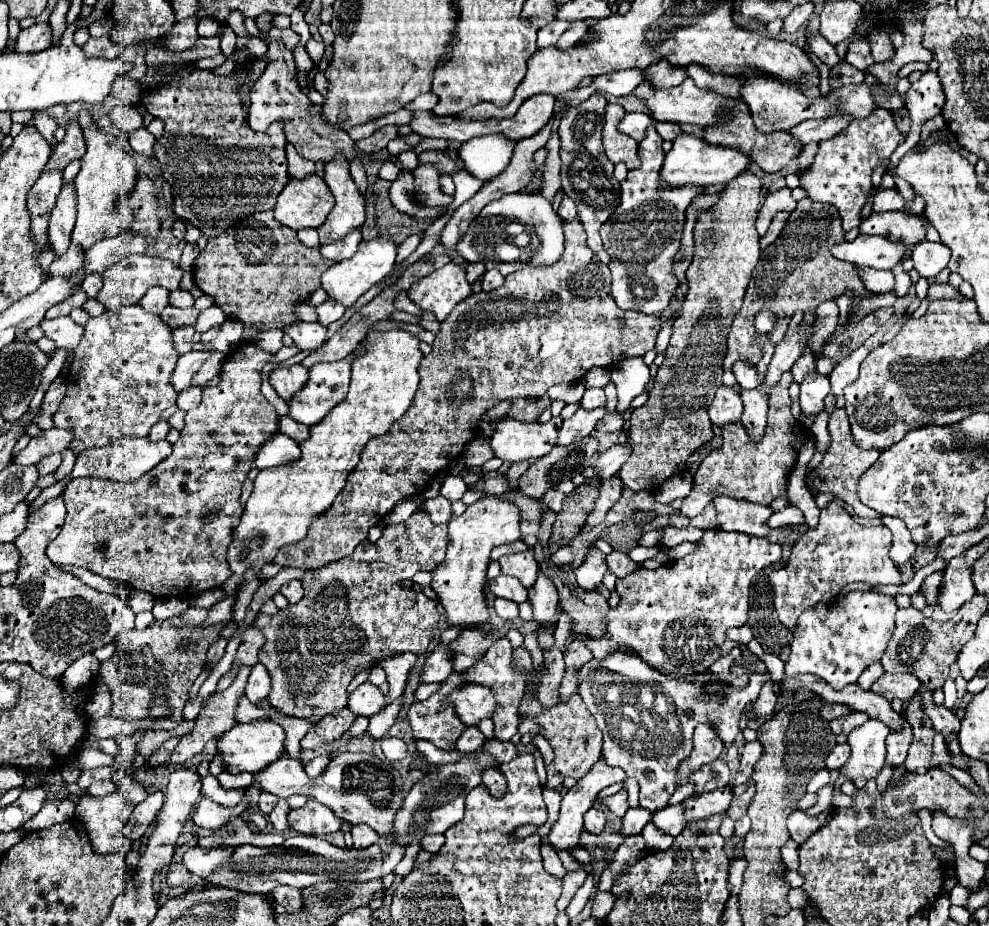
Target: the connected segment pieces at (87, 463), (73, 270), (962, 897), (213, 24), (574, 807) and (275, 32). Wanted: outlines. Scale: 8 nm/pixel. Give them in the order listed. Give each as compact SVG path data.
M140 437L140 439L118 439L106 447L96 447L90 451L84 451L78 459L76 465L72 469L72 473L68 475L70 479L74 477L100 477L100 479L114 479L114 481L136 481L140 479L144 473L148 473L152 467L156 467L158 461L166 459L172 453L172 445L164 439L164 441L150 441L148 437Z
M88 113L80 115L80 125L84 131L88 151L82 157L82 167L80 167L80 173L74 181L76 183L78 217L76 217L76 225L72 231L72 241L70 241L68 251L64 255L56 257L50 265L50 277L60 275L60 277L76 279L76 281L84 277L82 265L84 265L86 251L94 243L98 243L106 237L114 237L114 235L124 233L128 229L128 225L134 221L134 213L130 211L130 207L122 205L122 197L126 197L134 191L134 183L138 179L136 163L128 153L122 151L116 135L102 133L96 125L92 125L92 119Z
M954 885L952 891L950 891L950 901L952 905L960 905L960 907L966 907L966 899L968 899L968 889L962 887L962 885Z
M212 17L200 19L200 23L198 23L198 35L200 37L214 37L218 33L220 33L220 23L216 19L212 19Z
M598 759L598 761L588 769L588 773L586 773L582 779L578 779L578 783L576 783L574 787L570 787L568 793L562 797L560 817L558 817L558 821L552 825L552 829L550 829L550 833L548 833L548 841L552 843L552 847L554 847L554 849L572 849L572 847L578 843L578 837L580 837L580 833L582 833L580 821L582 821L584 811L588 811L590 805L594 805L598 793L600 793L604 787L608 787L608 785L612 785L612 783L624 781L624 777L626 777L626 775L624 775L622 769L610 767L604 759Z
M272 29L272 31L270 31L270 35L268 35L268 37L262 37L262 39L272 41L272 39L276 39L276 37L284 39L284 45L286 45L288 49L300 43L300 35L298 35L298 33L294 33L292 29Z

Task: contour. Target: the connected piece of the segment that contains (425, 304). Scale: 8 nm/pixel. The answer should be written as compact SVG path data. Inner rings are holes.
M448 263L426 279L420 279L408 293L408 297L422 307L432 311L438 321L444 321L456 303L464 301L472 293L472 283L466 279L466 271L454 263Z

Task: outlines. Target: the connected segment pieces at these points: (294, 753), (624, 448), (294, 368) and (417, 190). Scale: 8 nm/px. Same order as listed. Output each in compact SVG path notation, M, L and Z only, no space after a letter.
M276 711L274 715L270 715L270 719L276 721L276 723L280 723L280 725L284 727L284 731L286 731L286 753L288 753L290 757L294 757L294 759L300 759L300 751L302 751L300 739L304 737L304 733L306 733L314 723L310 723L310 721L306 721L306 719L284 717L284 715L280 715L280 711Z
M630 441L612 445L608 451L604 451L596 463L596 479L606 479L616 475L620 467L630 459L630 451L632 451Z
M302 363L282 365L270 373L270 385L284 401L290 401L290 395L294 395L294 391L298 391L302 383L306 383L306 375L308 375L308 369Z
M433 164L420 165L414 169L414 197L418 204L450 205L454 195L446 195L440 191L440 174Z

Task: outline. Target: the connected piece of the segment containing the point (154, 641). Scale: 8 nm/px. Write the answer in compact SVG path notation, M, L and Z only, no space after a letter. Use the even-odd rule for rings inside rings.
M188 607L170 619L154 621L142 631L132 629L126 635L118 635L116 653L104 663L106 675L100 675L112 689L114 717L134 725L138 731L178 727L190 687L206 663L206 651L226 627L226 623L200 627L206 617L208 609ZM184 639L190 639L186 649L180 647Z

